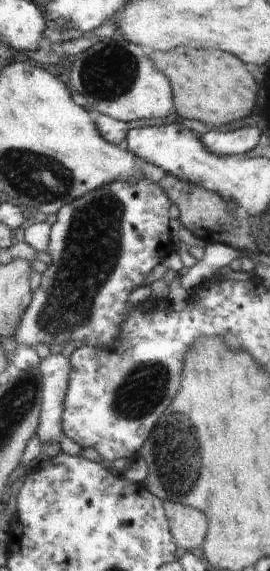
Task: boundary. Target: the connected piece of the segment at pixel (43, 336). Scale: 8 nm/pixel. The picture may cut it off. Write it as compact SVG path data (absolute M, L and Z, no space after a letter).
M140 177L136 182L110 182L102 188L92 190L83 197L77 198L75 201L68 202L62 209L59 210L56 216L56 222L50 228L50 238L48 240L48 248L45 254L49 254L51 263L47 266L46 270L42 273L40 286L36 289L35 298L32 301L31 308L27 309L24 313L23 320L20 321L19 332L16 333L16 342L21 345L26 345L35 348L39 344L72 344L76 348L82 346L94 346L100 350L110 350L112 346L116 346L116 342L120 342L120 337L123 336L123 324L127 321L128 314L130 314L131 306L129 306L128 296L142 286L144 280L152 272L155 266L162 263L171 252L175 251L175 241L170 234L170 227L168 227L168 209L171 202L166 192L160 184L156 183L149 177Z

